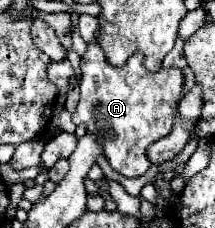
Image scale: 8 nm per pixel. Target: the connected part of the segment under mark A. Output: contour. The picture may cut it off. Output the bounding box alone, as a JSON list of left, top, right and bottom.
[73,37,183,177]

